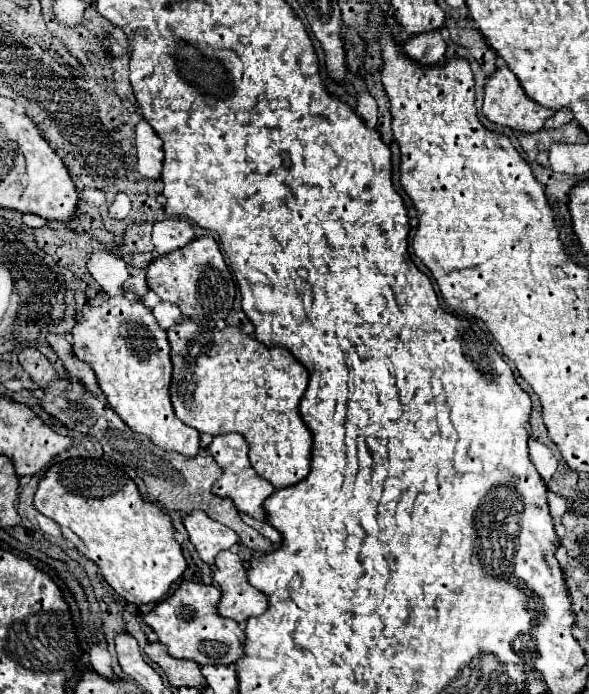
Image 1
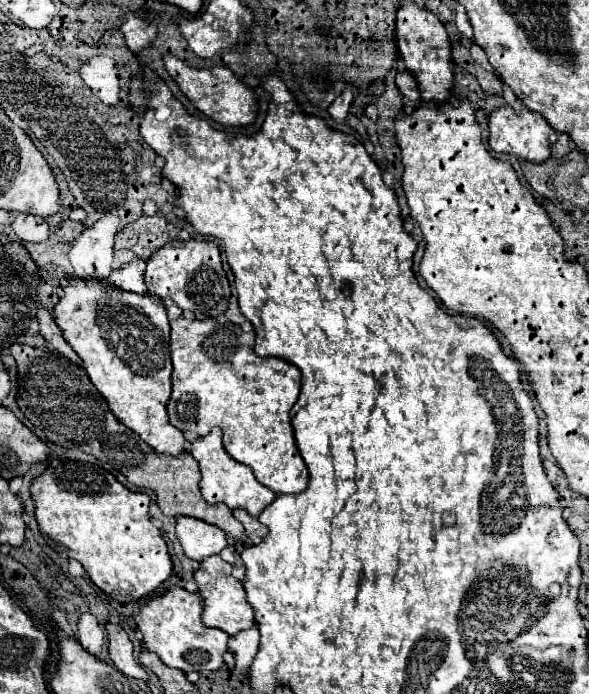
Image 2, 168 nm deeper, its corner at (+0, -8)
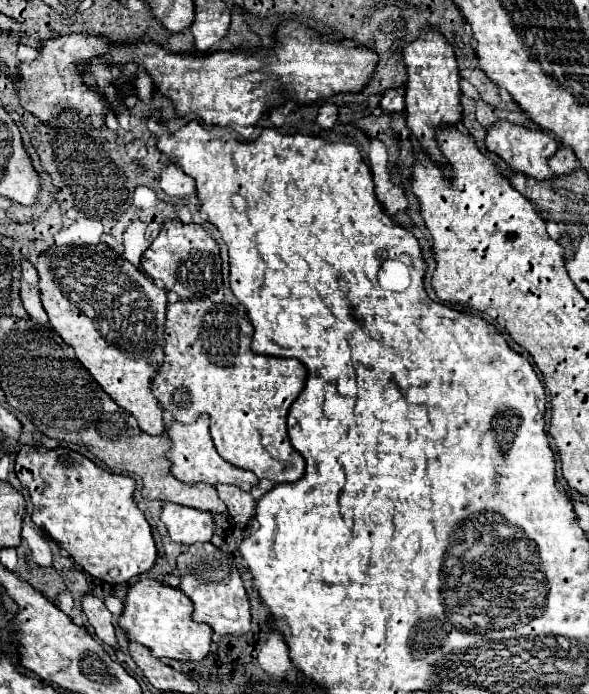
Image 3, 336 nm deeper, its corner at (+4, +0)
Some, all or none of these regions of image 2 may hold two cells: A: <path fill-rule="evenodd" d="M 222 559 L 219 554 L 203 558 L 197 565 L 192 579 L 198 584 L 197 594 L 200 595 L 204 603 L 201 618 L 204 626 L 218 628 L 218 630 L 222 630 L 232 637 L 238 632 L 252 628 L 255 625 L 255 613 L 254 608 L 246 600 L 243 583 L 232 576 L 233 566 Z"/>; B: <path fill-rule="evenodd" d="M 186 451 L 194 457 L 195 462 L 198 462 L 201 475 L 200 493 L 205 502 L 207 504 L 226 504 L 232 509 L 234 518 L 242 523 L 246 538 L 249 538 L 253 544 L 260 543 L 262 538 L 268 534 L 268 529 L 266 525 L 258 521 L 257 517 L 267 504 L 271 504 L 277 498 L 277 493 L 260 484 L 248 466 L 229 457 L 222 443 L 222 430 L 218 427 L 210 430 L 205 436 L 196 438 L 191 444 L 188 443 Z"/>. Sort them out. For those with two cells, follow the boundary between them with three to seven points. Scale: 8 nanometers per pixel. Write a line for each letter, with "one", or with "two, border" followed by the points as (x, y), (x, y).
A: one
B: two, border (232, 509), (243, 507), (256, 517)

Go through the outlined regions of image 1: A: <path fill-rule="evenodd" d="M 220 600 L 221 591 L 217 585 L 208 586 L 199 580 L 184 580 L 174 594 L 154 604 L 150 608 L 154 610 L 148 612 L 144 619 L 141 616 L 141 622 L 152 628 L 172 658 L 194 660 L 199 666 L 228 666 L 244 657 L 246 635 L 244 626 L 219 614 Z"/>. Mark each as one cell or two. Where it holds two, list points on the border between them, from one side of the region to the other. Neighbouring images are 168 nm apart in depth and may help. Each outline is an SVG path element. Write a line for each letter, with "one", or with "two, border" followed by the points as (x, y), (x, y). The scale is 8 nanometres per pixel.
A: one

